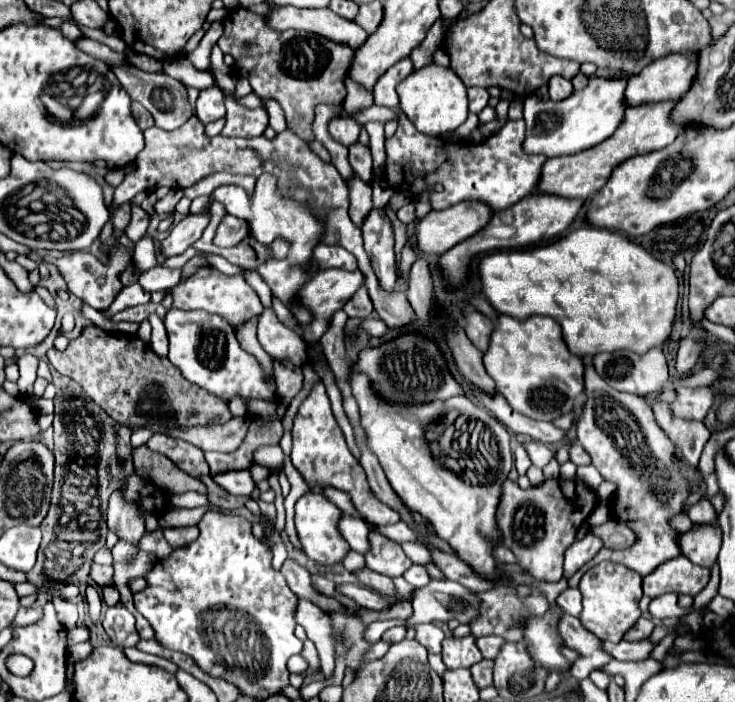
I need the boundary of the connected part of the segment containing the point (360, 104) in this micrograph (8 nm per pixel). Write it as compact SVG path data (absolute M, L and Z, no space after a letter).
M346 76L346 80L344 80L344 84L346 84L346 100L344 100L344 110L350 114L350 116L354 116L356 112L360 112L362 108L368 108L368 106L372 106L374 104L374 96L372 96L372 90L366 90L362 84L358 84L358 82L354 82L350 76Z

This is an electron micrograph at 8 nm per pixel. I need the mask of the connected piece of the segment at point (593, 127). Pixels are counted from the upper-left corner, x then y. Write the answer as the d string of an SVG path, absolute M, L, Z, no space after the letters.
M620 76L620 78L590 78L590 82L586 84L584 90L574 90L572 96L560 100L560 102L552 102L552 100L540 100L536 94L528 96L524 102L524 122L526 122L526 140L524 140L524 150L530 154L544 154L548 158L552 156L560 156L560 154L576 154L582 152L586 148L592 148L594 144L600 144L602 140L610 138L618 124L622 124L622 116L624 116L624 108L626 98L624 98L624 88L626 88L628 78Z

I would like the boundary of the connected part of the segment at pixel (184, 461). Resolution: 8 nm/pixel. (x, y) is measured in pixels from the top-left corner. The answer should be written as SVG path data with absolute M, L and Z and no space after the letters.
M154 434L146 446L148 446L148 450L158 452L158 454L166 456L168 460L172 460L176 464L176 468L180 468L182 472L186 472L190 476L204 476L210 472L206 460L204 460L204 452L184 440L170 438L164 434Z

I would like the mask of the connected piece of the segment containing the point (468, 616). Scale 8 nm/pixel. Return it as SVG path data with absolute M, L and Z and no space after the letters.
M430 580L430 584L418 588L410 596L412 616L402 624L424 622L448 622L456 618L460 624L468 624L478 614L478 600L474 592L452 580Z

